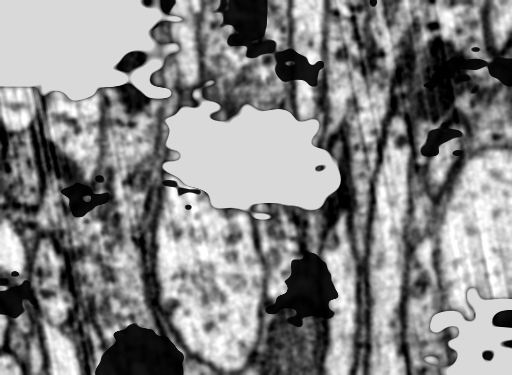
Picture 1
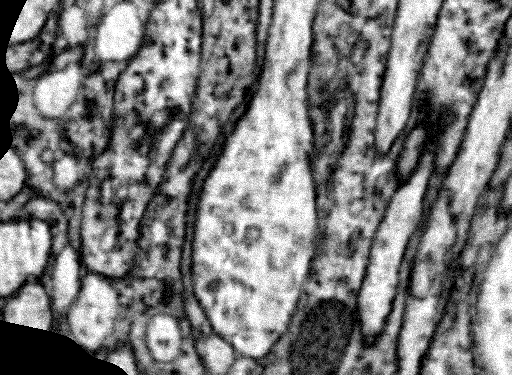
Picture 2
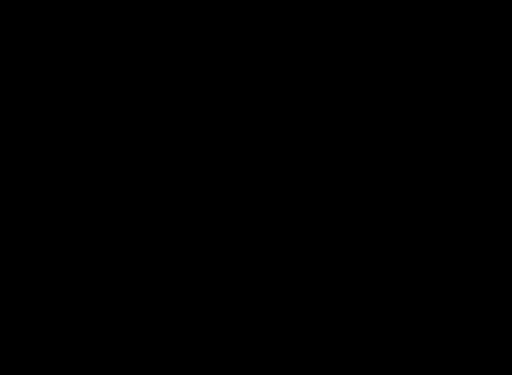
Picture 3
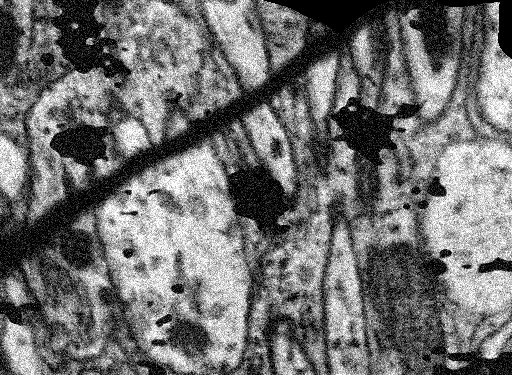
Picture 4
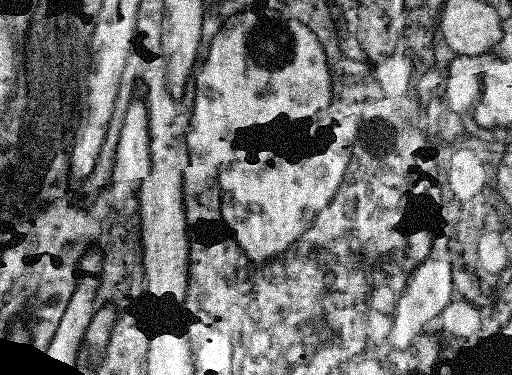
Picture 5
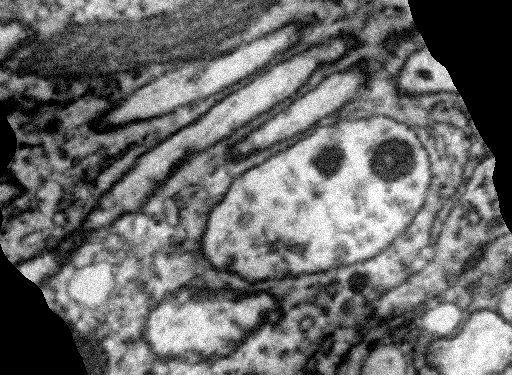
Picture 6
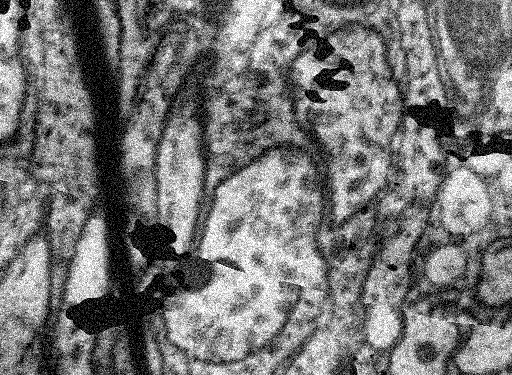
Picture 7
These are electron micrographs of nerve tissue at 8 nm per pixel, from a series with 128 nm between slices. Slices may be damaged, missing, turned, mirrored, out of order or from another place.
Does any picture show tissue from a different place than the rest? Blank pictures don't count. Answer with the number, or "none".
none

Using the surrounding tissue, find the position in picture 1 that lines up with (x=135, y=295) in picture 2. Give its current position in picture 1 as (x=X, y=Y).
(x=104, y=341)

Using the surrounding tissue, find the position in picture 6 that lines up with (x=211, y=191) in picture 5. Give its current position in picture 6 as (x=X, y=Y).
(x=214, y=184)

